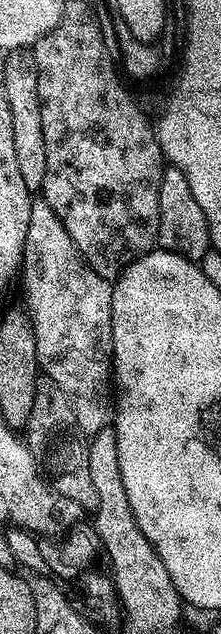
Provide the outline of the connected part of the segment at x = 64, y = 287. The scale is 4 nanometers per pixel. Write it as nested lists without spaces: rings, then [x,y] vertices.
[[[43,197],[32,200],[30,225],[26,229],[24,242],[24,261],[22,280],[24,279],[24,299],[28,302],[26,314],[32,320],[32,332],[36,342],[36,352],[40,371],[70,401],[76,414],[76,423],[85,436],[91,437],[109,426],[114,411],[114,372],[112,369],[112,283],[97,273],[84,260],[80,250],[74,245],[66,225],[50,209]]]

